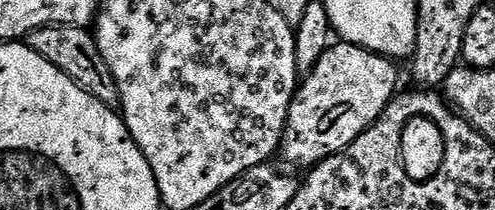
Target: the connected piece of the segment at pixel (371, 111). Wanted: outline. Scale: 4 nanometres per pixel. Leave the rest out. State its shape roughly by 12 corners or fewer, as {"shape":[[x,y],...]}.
{"shape":[[333,42],[299,80],[282,155],[345,151],[397,94],[397,64]]}

